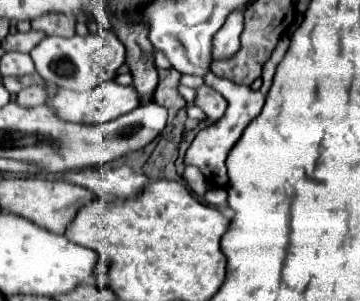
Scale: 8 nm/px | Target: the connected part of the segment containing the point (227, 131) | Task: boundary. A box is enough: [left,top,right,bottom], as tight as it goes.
[184,34,290,188]

